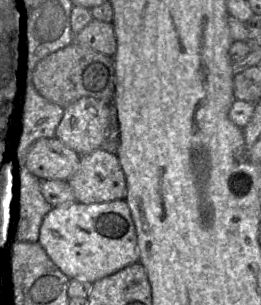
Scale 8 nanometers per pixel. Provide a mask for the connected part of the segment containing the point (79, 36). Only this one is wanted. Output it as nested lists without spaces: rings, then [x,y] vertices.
[[[93,19],[76,33],[75,40],[109,56],[114,56],[117,52],[117,38],[112,22]]]

